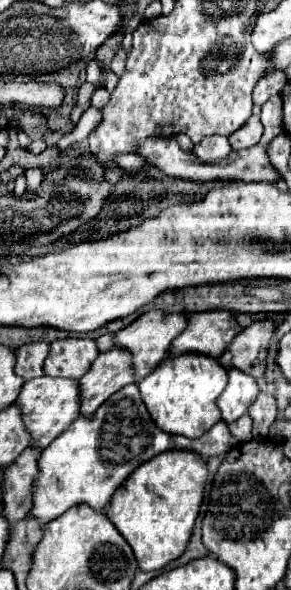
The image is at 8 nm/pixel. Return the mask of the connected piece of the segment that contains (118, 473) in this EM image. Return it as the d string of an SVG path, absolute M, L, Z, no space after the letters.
M128 384L110 396L92 416L76 418L66 432L62 432L38 458L38 474L32 486L30 516L44 526L58 518L68 508L86 504L94 510L104 510L110 504L114 490L140 464L148 462L166 450L188 450L202 458L220 456L232 450L238 440L230 434L226 422L218 422L210 432L198 440L186 436L172 436L162 432L152 420L140 398L138 386Z

